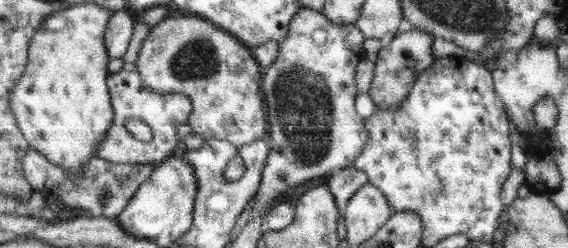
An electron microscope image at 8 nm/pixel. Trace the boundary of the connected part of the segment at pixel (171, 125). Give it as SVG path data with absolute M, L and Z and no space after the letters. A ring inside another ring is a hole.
M124 67L121 71L108 74L111 106L113 106L113 125L106 132L106 139L98 146L98 157L110 163L159 164L164 162L177 149L178 127L187 124L189 115L193 113L193 100L185 94L157 95L143 83L135 68ZM132 118L141 119L153 130L153 140L143 143L133 137L125 123Z

